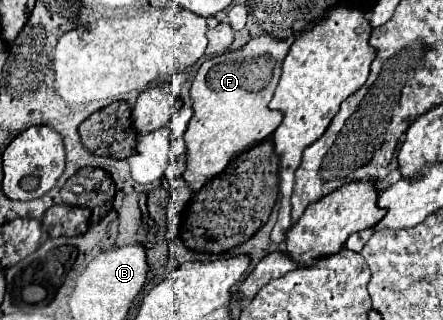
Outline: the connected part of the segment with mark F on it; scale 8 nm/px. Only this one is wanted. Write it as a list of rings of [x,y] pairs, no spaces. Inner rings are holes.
[[[255,37],[245,47],[211,57],[199,67],[191,85],[193,117],[185,131],[185,147],[187,147],[187,171],[183,175],[185,181],[189,181],[195,187],[207,183],[207,179],[213,179],[215,175],[221,174],[227,168],[231,157],[263,141],[281,125],[283,113],[269,109],[269,101],[273,97],[273,91],[281,75],[283,57],[287,55],[291,43],[293,39],[279,41],[271,37]]]

